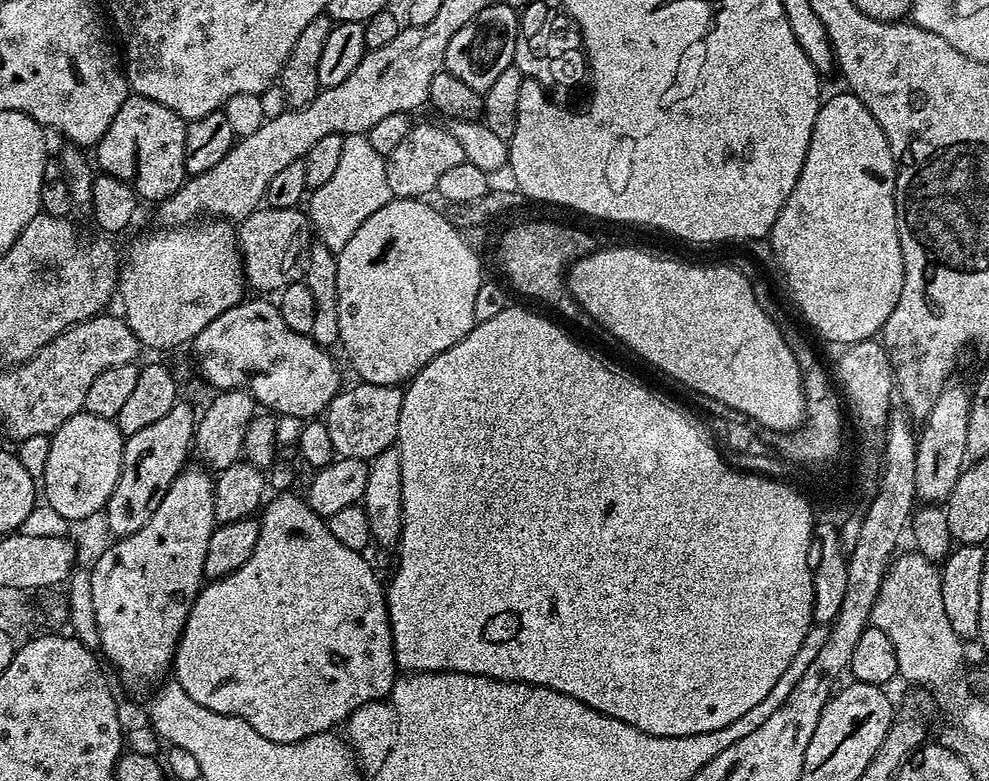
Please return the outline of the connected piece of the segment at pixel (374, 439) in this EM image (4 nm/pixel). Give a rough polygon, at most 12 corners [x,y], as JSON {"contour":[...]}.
{"contour":[[356,382],[328,403],[337,457],[395,445],[404,388]]}

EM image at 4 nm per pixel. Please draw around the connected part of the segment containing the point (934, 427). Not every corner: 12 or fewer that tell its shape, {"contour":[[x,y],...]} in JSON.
{"contour":[[945,387],[919,429],[916,499],[947,501],[966,467],[972,397]]}

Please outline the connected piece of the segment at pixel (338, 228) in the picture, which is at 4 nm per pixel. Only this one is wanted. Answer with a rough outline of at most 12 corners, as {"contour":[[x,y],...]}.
{"contour":[[345,135],[308,218],[331,252],[393,199],[367,135]]}

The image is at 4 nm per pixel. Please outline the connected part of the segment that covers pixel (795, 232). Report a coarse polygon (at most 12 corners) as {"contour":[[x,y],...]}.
{"contour":[[851,92],[821,103],[770,233],[825,341],[904,285],[896,163]]}

